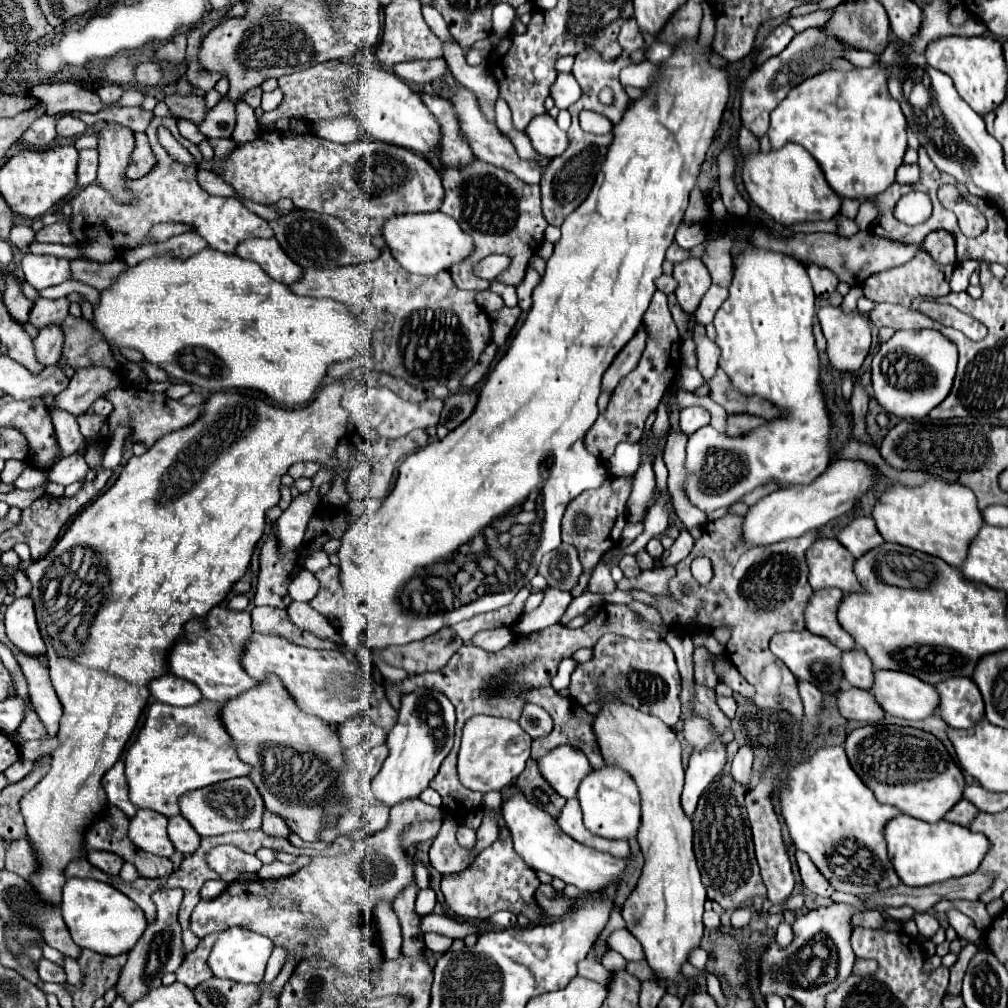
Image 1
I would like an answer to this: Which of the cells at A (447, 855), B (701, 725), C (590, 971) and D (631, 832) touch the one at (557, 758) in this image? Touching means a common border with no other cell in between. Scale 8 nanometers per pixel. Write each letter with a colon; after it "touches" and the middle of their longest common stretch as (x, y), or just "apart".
A: apart
B: apart
C: apart
D: touches (581, 782)

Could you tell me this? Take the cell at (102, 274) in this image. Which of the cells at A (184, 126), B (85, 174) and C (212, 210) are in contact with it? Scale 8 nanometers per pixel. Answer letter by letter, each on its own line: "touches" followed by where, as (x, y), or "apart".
A: apart
B: apart
C: touches (102, 261)

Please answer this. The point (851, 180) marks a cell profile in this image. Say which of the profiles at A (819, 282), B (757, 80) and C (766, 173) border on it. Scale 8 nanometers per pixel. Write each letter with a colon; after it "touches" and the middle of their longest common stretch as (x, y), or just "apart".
A: apart
B: touches (789, 92)
C: touches (815, 161)

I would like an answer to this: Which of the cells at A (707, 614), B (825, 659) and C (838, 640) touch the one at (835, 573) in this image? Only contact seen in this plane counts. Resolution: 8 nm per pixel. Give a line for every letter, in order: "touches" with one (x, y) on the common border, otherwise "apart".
A: touches (808, 566)
B: apart
C: touches (832, 587)

